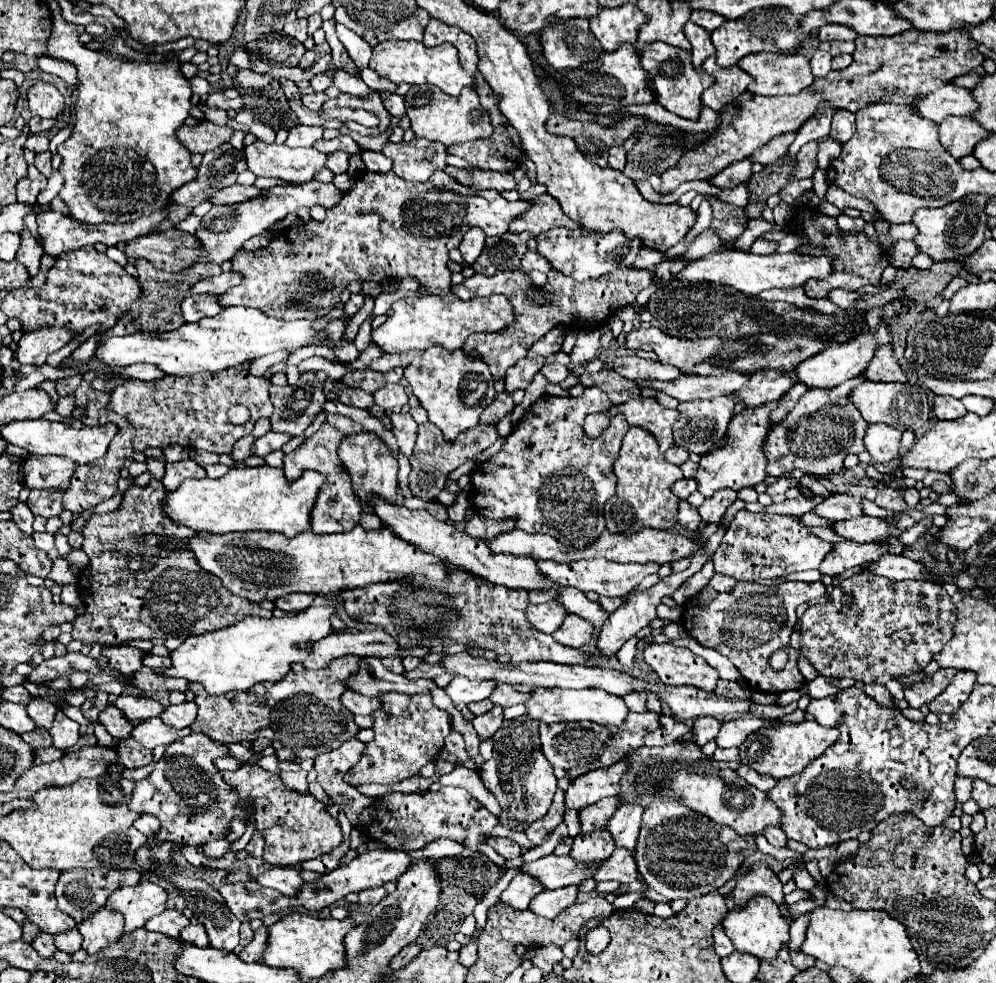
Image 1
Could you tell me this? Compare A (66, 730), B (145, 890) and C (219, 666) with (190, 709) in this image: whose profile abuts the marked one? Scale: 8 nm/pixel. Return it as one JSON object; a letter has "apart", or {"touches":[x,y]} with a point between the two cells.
{"A":"apart","B":"apart","C":"apart"}

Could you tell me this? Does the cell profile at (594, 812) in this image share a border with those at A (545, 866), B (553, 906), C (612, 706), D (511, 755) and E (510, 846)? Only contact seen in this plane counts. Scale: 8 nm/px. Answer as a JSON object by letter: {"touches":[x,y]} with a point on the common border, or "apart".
{"A":"apart","B":"apart","C":"apart","D":"apart","E":"apart"}

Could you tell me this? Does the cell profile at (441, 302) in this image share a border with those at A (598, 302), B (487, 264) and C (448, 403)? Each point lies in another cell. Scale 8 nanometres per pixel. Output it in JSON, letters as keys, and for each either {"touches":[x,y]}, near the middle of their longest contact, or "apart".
{"A":{"touches":[496,331]},"B":"apart","C":{"touches":[443,347]}}

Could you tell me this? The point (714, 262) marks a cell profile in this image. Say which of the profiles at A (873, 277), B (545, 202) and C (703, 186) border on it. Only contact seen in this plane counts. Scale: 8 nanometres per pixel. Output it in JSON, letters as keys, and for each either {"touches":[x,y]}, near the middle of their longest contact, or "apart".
{"A":{"touches":[817,255]},"B":"apart","C":"apart"}

